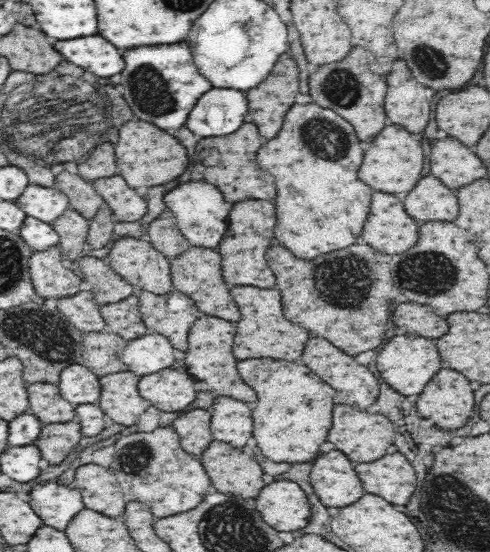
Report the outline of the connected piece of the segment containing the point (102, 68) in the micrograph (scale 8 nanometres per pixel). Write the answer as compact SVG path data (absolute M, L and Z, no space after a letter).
M99 35L79 37L75 41L57 41L55 49L63 53L67 61L99 77L111 77L125 69L123 53Z

